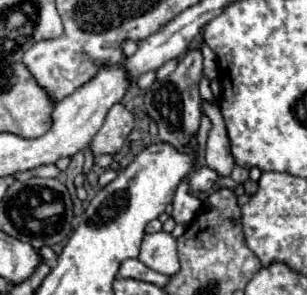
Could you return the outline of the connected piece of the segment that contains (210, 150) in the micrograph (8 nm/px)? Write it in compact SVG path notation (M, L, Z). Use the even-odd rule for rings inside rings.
M204 103L204 111L212 121L212 129L208 135L208 145L206 145L206 165L212 171L216 171L220 177L228 177L234 167L234 159L230 153L230 141L226 135L222 113L212 103Z

